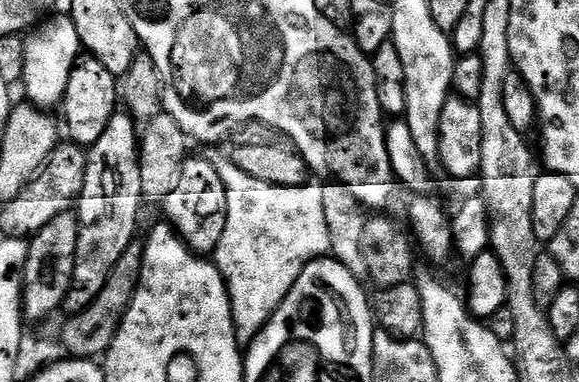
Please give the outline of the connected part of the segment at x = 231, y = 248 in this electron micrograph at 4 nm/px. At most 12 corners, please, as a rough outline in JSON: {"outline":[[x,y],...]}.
{"outline":[[206,158],[226,185],[214,262],[252,343],[329,254],[322,186]]}

